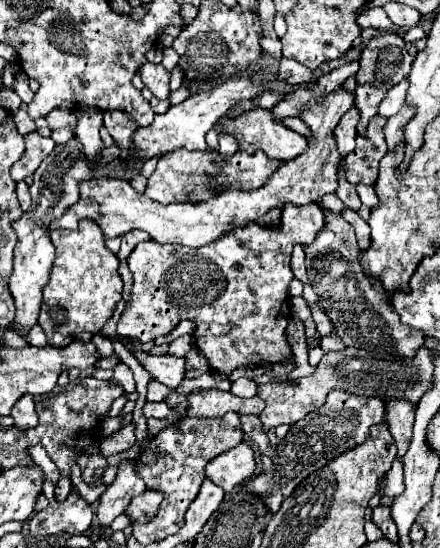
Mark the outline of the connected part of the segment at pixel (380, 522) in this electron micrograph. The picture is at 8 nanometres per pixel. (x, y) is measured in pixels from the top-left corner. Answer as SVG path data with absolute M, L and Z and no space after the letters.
M382 504L376 506L374 514L372 514L372 520L382 532L396 532L396 524L390 516L390 506L382 506Z

